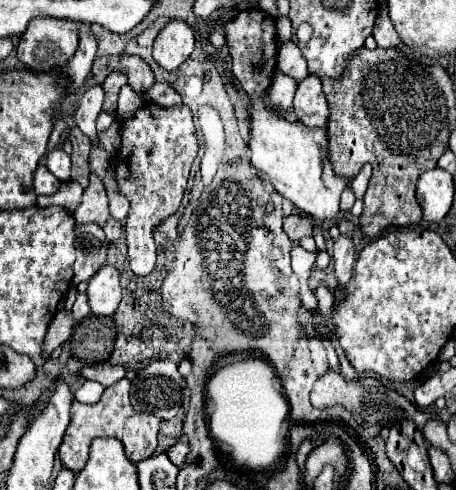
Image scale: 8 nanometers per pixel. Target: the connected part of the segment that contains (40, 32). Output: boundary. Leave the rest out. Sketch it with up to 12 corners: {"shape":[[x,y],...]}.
{"shape":[[34,18],[16,56],[36,72],[62,68],[78,24]]}

